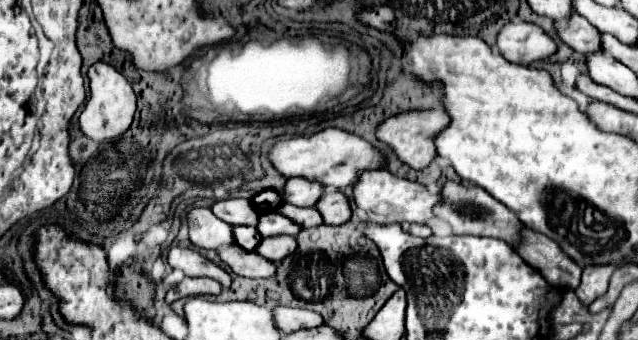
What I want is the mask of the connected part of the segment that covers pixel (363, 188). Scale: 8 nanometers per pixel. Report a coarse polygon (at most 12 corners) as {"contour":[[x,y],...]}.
{"contour":[[365,170],[355,204],[371,222],[435,220],[439,194],[387,170]]}

